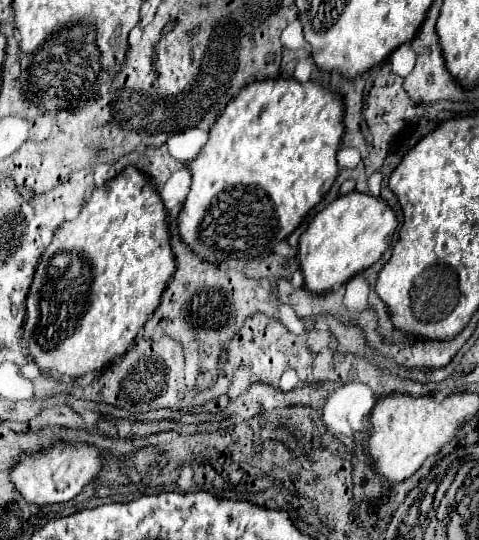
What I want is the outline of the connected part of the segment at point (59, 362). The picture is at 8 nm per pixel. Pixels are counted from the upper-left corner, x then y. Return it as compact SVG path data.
M126 166L106 186L94 188L80 214L56 230L52 244L40 258L26 298L28 316L22 334L30 356L44 372L56 370L70 378L102 370L130 348L138 330L156 310L174 272L176 262L162 198L146 174Z

